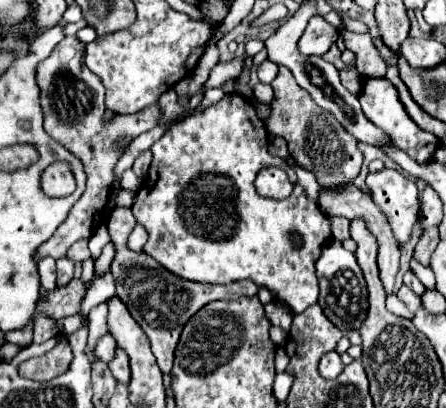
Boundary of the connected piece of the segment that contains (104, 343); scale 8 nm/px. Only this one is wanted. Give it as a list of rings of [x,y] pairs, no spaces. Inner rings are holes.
[[[105,334],[97,342],[97,354],[101,362],[111,362],[111,340],[113,340],[111,334]]]

